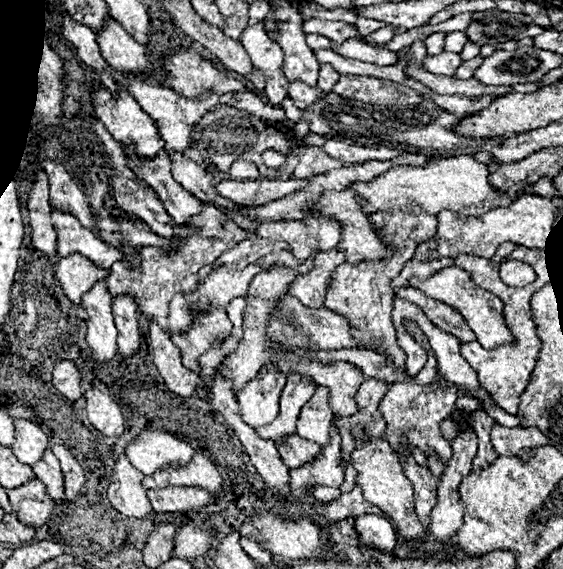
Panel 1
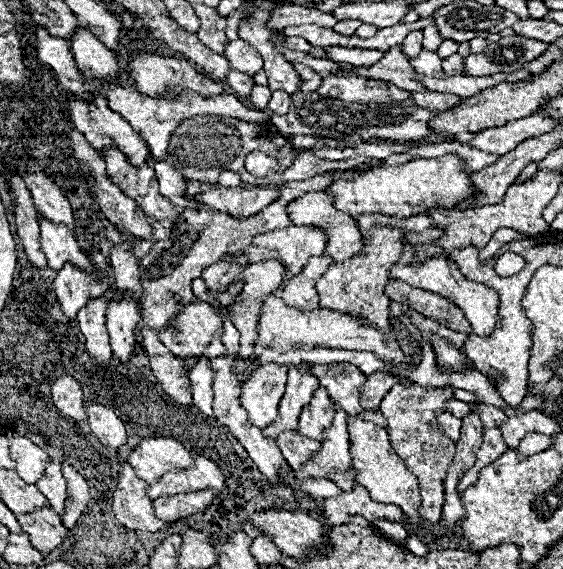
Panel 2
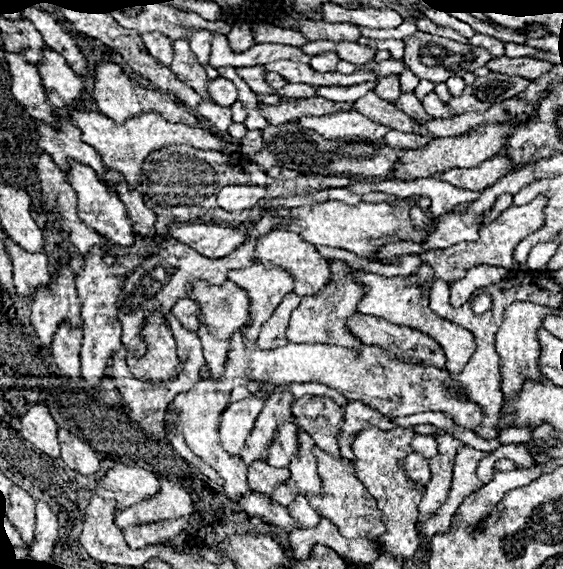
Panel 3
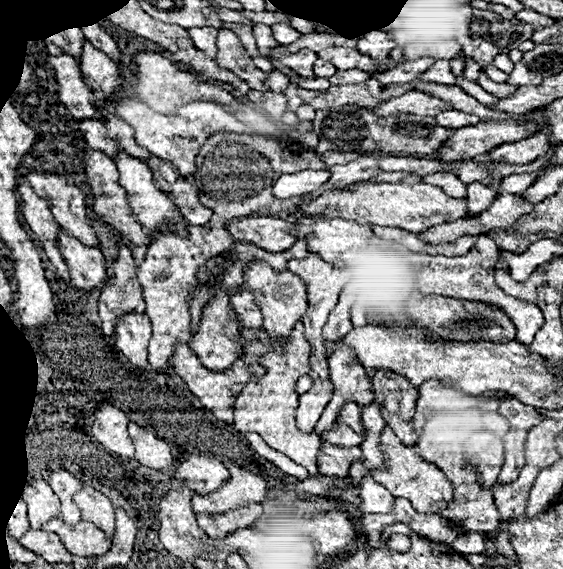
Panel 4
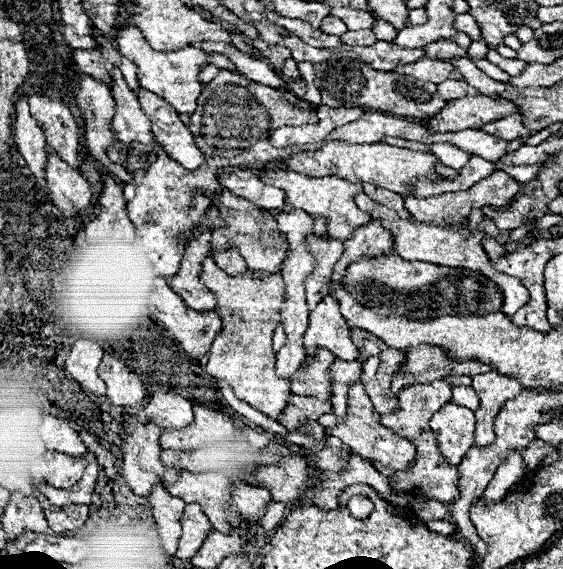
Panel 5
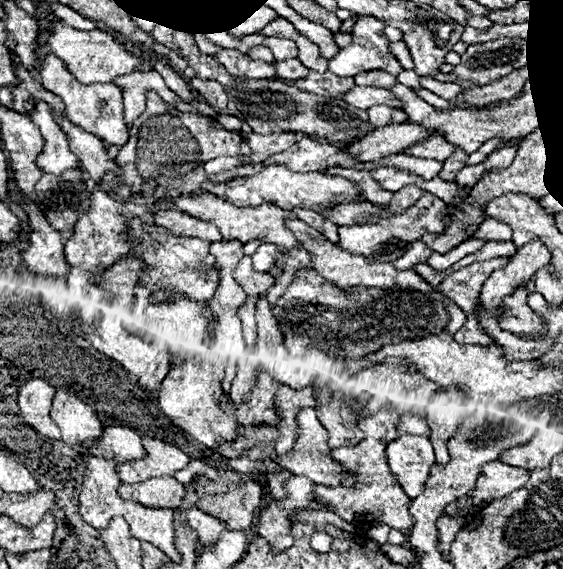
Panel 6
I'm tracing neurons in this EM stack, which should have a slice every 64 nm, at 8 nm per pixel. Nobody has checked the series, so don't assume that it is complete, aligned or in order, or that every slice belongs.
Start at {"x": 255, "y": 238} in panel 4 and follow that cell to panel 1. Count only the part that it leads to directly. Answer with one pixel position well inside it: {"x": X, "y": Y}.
{"x": 246, "y": 193}

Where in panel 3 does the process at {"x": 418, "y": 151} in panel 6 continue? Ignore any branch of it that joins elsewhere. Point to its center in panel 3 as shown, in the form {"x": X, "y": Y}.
{"x": 485, "y": 173}

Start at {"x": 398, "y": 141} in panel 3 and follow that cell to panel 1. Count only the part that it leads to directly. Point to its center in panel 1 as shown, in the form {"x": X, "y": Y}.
{"x": 459, "y": 105}

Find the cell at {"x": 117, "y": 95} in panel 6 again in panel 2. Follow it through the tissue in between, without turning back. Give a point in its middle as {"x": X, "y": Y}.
{"x": 154, "y": 120}

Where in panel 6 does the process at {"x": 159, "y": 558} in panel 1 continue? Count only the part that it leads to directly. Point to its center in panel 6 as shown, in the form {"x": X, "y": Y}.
{"x": 126, "y": 552}

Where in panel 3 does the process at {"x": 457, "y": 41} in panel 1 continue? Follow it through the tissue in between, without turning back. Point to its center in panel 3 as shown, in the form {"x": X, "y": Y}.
{"x": 408, "y": 82}

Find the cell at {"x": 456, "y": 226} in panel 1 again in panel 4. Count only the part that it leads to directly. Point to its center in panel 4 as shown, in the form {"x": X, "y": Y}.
{"x": 549, "y": 221}

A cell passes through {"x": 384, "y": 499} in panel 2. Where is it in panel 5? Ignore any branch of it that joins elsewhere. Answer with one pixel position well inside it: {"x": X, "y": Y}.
{"x": 363, "y": 431}

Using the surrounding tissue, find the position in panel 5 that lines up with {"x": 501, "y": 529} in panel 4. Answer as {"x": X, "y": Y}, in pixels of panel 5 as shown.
{"x": 465, "y": 500}

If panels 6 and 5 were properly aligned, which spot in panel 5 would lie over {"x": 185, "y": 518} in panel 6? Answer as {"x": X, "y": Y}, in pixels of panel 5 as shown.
{"x": 225, "y": 481}

